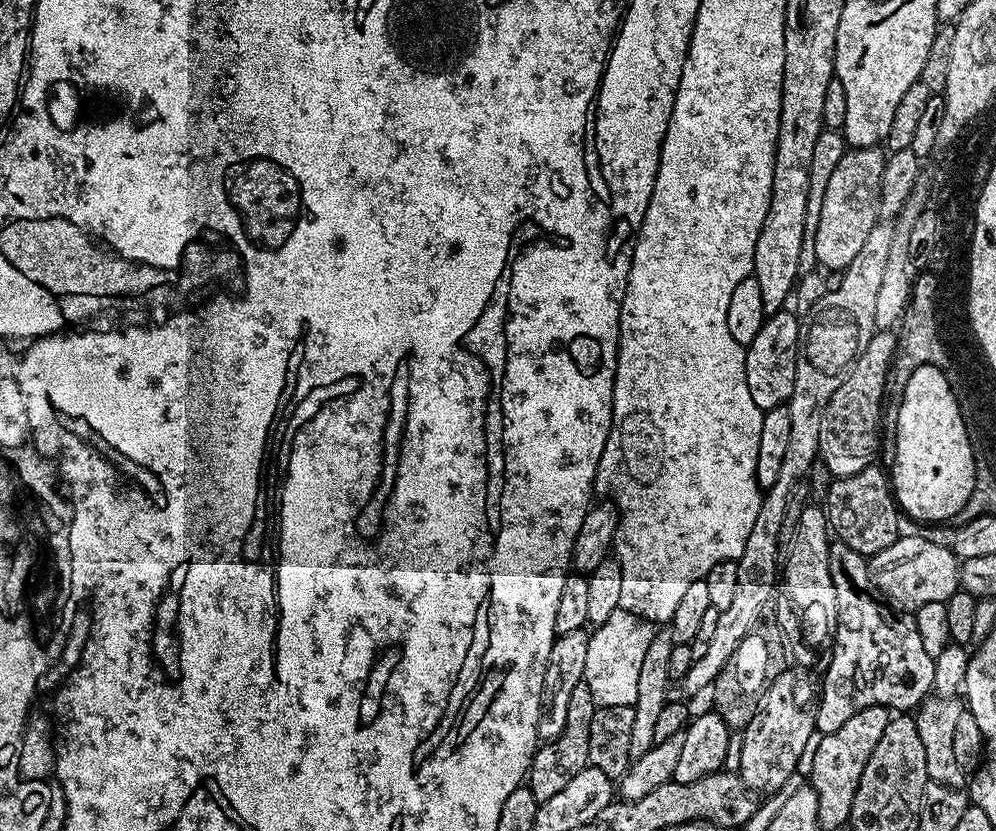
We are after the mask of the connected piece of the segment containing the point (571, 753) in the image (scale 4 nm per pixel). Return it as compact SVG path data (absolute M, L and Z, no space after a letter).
M584 683L574 686L570 693L570 707L566 710L566 726L562 726L562 734L558 738L541 743L532 755L532 764L528 767L526 787L534 794L536 801L554 798L584 768L589 767L590 758L590 724L597 710L594 694L590 694L590 686Z

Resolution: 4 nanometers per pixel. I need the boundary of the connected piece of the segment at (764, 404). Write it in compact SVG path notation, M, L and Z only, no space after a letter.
M795 311L775 312L773 316L765 319L762 330L758 330L758 334L754 334L754 342L746 345L744 354L746 358L746 386L750 386L750 398L754 398L754 406L758 406L761 410L787 405L789 398L794 394L794 374L796 373L796 359L800 353L801 323L801 317Z

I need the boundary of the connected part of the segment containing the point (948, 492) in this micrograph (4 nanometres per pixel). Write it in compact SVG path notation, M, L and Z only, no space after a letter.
M933 364L918 366L918 370L910 374L910 382L906 382L906 394L902 394L902 406L898 410L896 461L890 466L890 483L897 505L916 520L951 521L952 516L958 514L962 506L966 506L970 490L974 490L976 466L971 440L960 412L958 392L952 389L948 375L944 368Z

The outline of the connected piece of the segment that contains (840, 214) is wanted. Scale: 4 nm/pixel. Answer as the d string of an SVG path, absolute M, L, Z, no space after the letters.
M879 147L852 148L834 169L826 194L822 194L822 214L818 214L818 230L814 234L814 254L821 269L833 268L836 274L854 262L862 250L870 230L880 220L880 187L885 153Z

